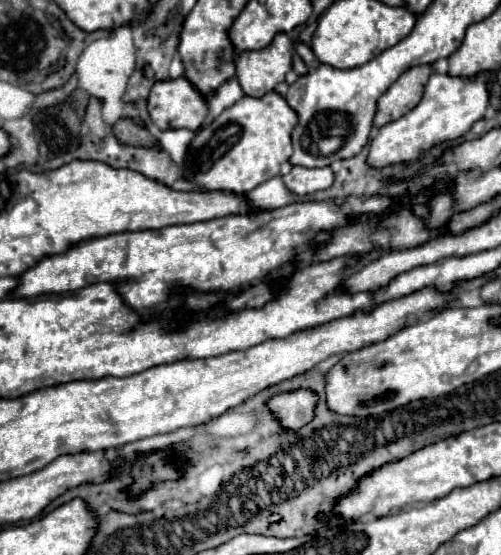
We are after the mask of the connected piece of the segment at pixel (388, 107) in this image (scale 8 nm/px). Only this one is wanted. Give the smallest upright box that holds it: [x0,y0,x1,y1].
[374,65,434,127]

